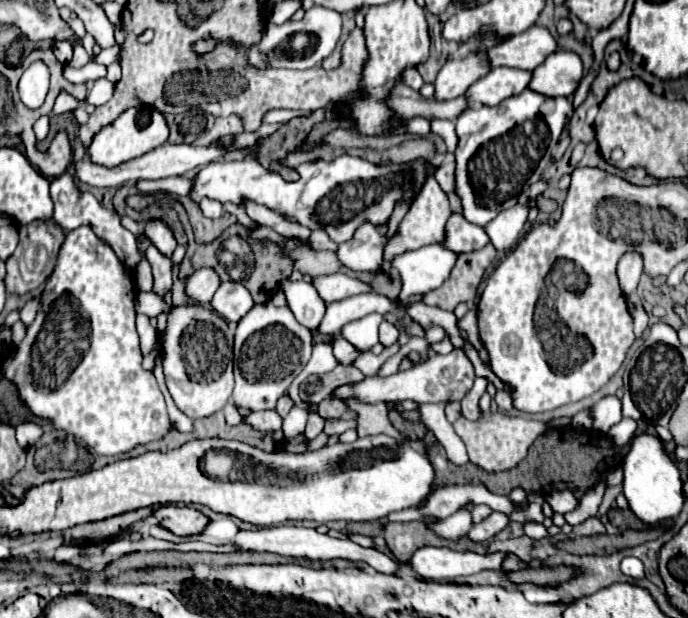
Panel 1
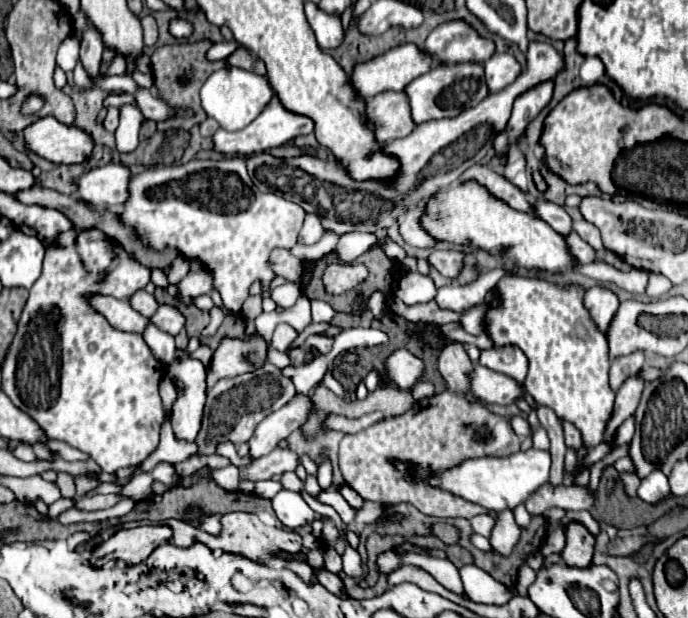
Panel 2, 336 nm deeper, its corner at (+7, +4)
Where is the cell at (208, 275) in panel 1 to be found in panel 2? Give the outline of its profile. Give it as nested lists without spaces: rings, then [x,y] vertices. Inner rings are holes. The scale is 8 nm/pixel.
[[[139,290],[139,292],[135,292],[135,294],[131,296],[131,306],[133,306],[137,312],[141,312],[145,318],[151,318],[151,316],[157,312],[159,302],[155,300],[153,294],[147,294],[147,292]]]

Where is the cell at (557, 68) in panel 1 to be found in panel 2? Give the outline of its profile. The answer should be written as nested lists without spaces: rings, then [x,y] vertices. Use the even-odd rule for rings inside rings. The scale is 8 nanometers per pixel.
[[[493,54],[485,62],[485,80],[487,80],[489,92],[499,92],[505,86],[513,84],[521,72],[523,68],[513,54]]]

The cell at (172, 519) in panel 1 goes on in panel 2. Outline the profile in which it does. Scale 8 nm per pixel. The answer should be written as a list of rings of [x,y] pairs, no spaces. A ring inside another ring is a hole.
[[[167,524],[121,528],[107,542],[95,548],[91,566],[103,566],[103,562],[109,558],[123,560],[127,564],[137,564],[145,560],[161,542],[171,540],[171,536],[173,530]]]

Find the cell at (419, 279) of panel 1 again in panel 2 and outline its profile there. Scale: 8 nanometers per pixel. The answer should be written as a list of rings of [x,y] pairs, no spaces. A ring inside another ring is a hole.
[[[575,232],[563,234],[563,238],[567,244],[567,250],[571,252],[571,256],[577,256],[579,262],[593,262],[595,260],[595,250],[587,242],[583,242]]]

